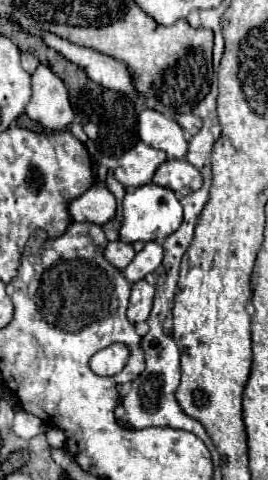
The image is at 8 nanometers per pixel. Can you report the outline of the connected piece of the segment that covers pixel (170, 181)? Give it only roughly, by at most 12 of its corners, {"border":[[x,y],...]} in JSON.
{"border":[[166,160],[152,182],[178,194],[202,186],[186,160]]}

